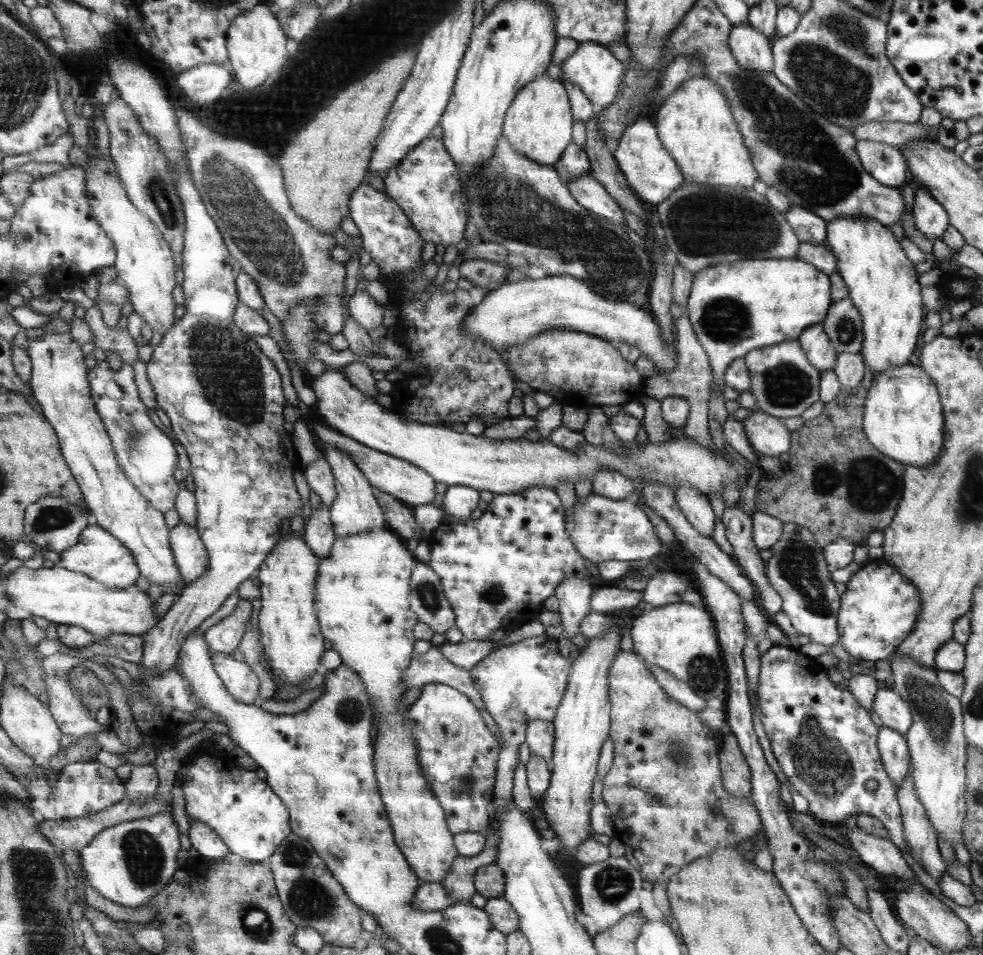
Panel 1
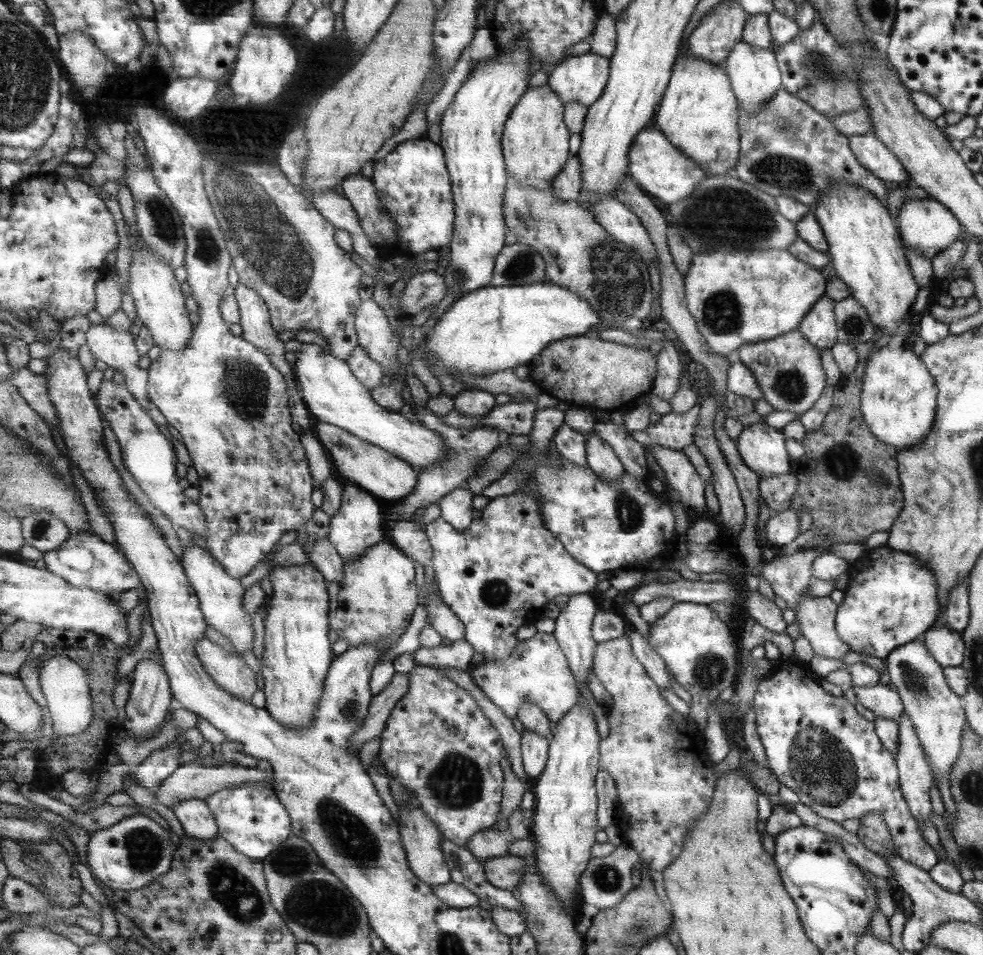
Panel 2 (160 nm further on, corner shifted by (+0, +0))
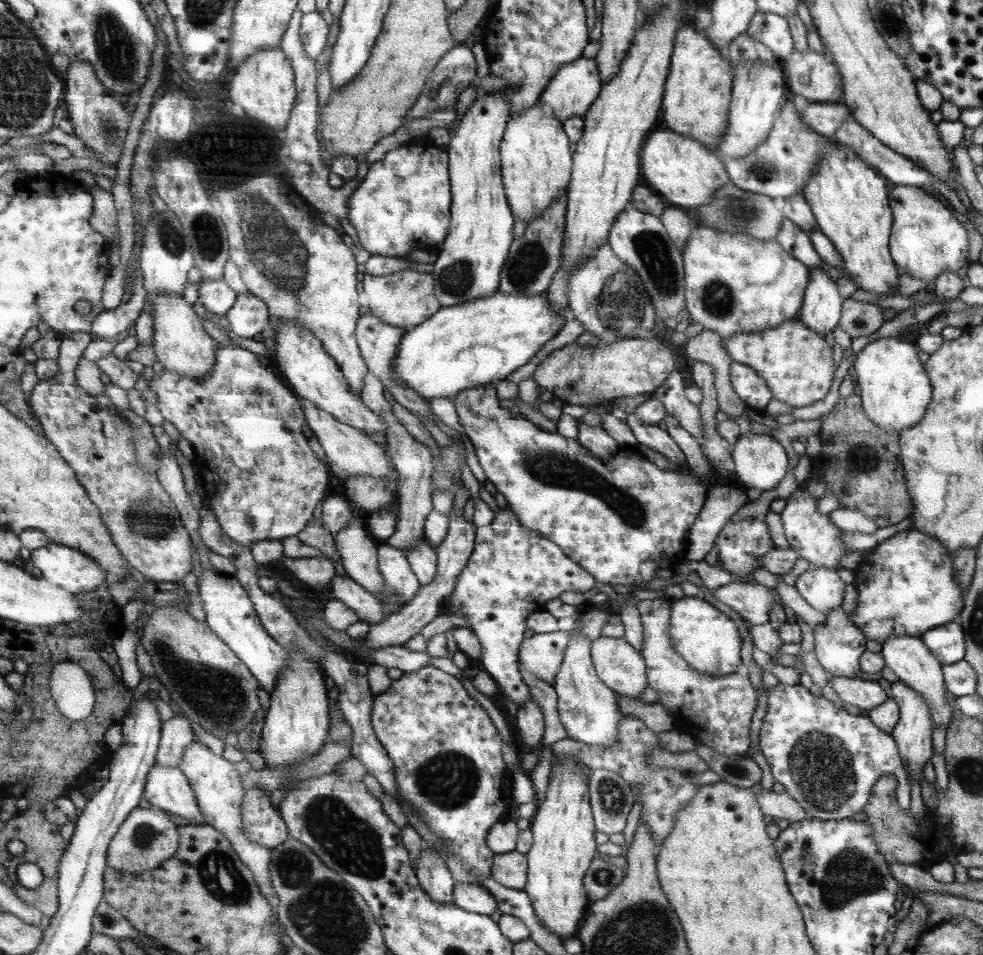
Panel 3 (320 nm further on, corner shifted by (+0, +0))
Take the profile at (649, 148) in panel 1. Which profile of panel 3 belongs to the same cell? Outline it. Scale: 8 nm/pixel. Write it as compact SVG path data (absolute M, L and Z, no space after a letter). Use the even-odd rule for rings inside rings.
M659 127L650 133L640 150L640 178L644 185L661 196L667 205L695 208L707 204L714 192L730 182L722 154L680 133Z

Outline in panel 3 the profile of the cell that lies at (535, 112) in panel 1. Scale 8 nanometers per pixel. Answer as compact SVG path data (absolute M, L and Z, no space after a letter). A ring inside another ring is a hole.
M540 104L508 119L499 153L504 192L517 220L528 223L537 219L556 198L566 194L572 172L567 137L563 124Z

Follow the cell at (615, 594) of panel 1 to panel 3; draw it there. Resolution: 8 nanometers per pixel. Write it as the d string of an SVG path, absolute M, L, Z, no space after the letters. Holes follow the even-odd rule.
M733 581L713 591L709 591L715 602L721 602L735 610L737 614L752 625L768 622L773 603L780 603L775 590L763 587L754 582L737 583Z

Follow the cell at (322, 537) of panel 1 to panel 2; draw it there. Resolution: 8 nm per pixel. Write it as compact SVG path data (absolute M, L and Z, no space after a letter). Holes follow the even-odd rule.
M328 538L313 543L309 560L326 576L329 583L339 583L346 577L346 562Z

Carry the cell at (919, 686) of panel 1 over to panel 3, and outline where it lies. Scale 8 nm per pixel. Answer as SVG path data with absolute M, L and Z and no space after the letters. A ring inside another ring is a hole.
M893 635L881 643L880 655L883 657L884 665L894 672L899 681L909 685L915 692L918 692L923 700L930 706L932 712L933 728L935 724L949 728L953 716L953 708L945 704L943 698L944 677L943 665L934 657L929 649L923 644L920 637L909 635Z

